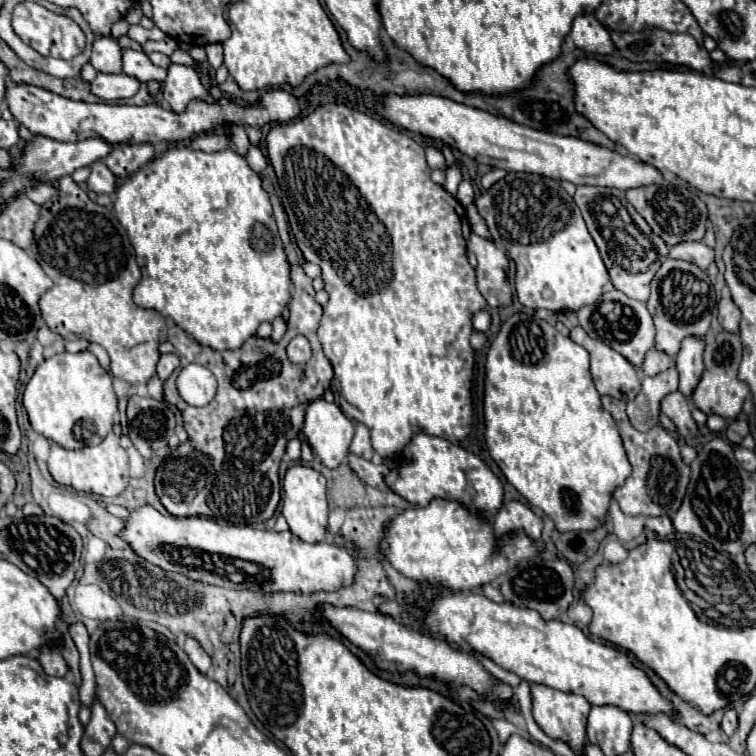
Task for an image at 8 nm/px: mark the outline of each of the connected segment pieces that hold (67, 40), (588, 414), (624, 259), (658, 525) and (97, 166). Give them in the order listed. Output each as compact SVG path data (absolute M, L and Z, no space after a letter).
M18 4L14 8L14 30L36 52L40 52L42 56L52 56L52 58L68 60L80 54L86 42L84 32L70 18L50 14L46 8L32 8L32 4Z
M516 312L510 318L506 318L496 334L496 338L492 340L490 352L486 356L486 376L484 376L484 436L486 436L486 444L488 444L488 452L492 456L492 460L498 464L498 468L502 470L502 474L506 476L506 480L536 508L540 508L544 514L548 514L556 528L560 532L570 532L570 530L594 530L598 528L608 512L608 504L612 498L614 488L618 488L620 484L624 484L624 480L630 476L632 466L626 458L616 422L612 420L612 416L602 408L600 404L600 394L594 388L592 376L590 376L590 362L588 362L588 352L572 342L570 338L562 336L554 326L550 326L546 320L540 320L536 316L528 316L524 312Z
M578 186L574 202L580 208L586 228L600 250L602 262L610 274L614 288L624 292L628 298L646 302L652 276L668 258L668 246L664 244L664 240L652 232L646 220L634 210L632 204L628 204L624 192L616 188Z
M650 516L650 518L646 518L646 528L656 532L660 538L668 538L674 532L672 520L668 516Z
M102 160L94 162L90 168L92 168L92 174L88 178L88 188L94 190L96 194L112 196L116 190L116 176L110 172L110 168Z

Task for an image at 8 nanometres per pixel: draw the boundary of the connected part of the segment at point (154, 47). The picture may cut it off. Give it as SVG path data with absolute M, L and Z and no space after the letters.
M164 36L162 40L158 40L158 42L146 42L146 44L142 44L142 50L146 52L146 54L150 54L150 52L162 52L162 54L166 54L166 56L170 56L174 50L178 48L178 44L176 44L176 40L172 40L172 36Z

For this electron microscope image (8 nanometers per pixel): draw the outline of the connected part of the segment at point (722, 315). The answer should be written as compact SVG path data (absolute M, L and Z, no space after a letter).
M722 298L718 304L718 322L726 332L738 332L740 324L740 308L734 304L732 298Z

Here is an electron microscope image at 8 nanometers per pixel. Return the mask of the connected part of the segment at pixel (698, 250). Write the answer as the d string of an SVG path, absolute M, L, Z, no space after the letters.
M698 240L698 242L680 242L680 244L670 248L670 258L680 258L680 260L694 262L696 266L706 270L710 266L710 262L714 260L714 250L710 246L706 246L702 240Z

